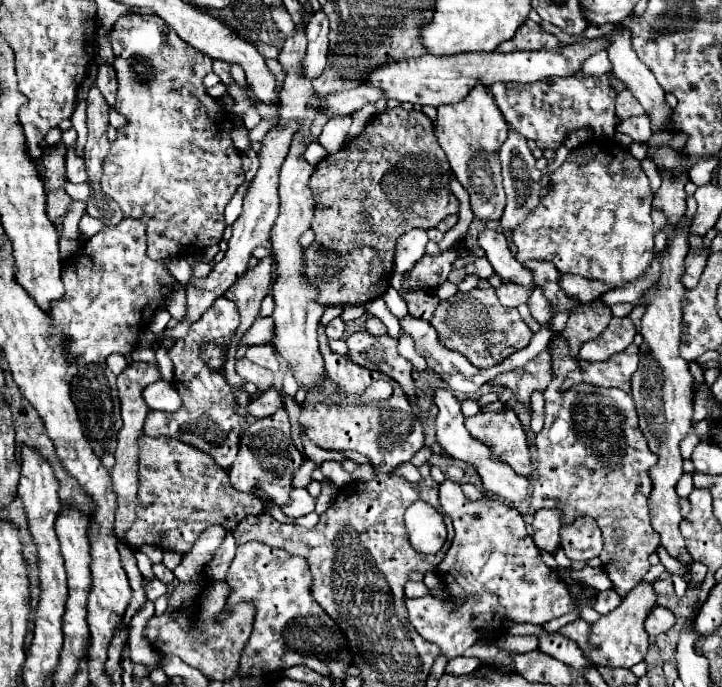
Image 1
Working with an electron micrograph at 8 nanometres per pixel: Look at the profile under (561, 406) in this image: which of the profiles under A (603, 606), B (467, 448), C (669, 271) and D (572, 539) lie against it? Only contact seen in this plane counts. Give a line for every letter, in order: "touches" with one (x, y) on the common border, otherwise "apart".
A: touches (616, 592)
B: touches (530, 490)
C: touches (649, 468)
D: touches (598, 528)

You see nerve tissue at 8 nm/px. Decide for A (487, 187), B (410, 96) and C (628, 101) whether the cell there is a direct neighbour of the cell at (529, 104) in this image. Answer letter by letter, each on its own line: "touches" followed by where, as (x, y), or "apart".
A: touches (499, 109)
B: touches (534, 81)
C: touches (615, 105)

